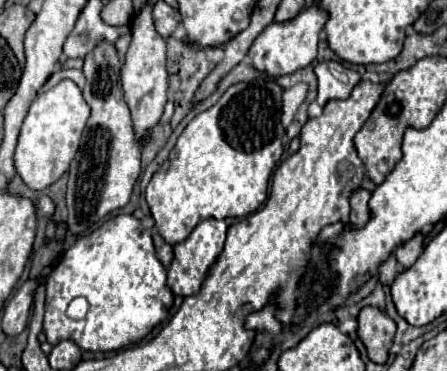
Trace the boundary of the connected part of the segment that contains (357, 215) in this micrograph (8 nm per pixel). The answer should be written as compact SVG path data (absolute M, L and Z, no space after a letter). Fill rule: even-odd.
M359 189L351 195L351 227L353 229L363 227L371 219L369 199L371 199L371 193L367 189Z

